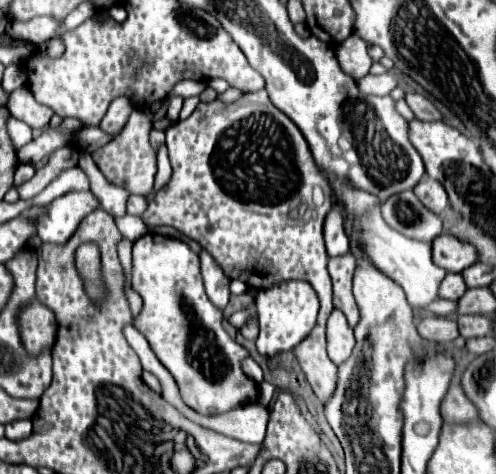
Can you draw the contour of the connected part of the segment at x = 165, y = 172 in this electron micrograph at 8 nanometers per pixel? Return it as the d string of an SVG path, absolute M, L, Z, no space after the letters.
M162 144L158 148L158 172L156 172L156 180L154 180L154 192L150 192L150 196L146 198L148 202L156 196L156 192L160 188L164 188L164 184L170 180L172 176L172 166L170 166L170 160L168 160L168 152L166 152L166 146Z

